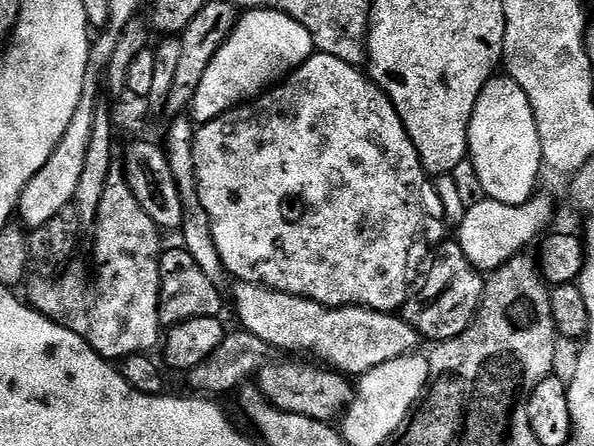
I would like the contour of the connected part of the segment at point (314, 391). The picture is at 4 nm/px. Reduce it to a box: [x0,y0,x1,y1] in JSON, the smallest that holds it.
[256,359,352,422]

